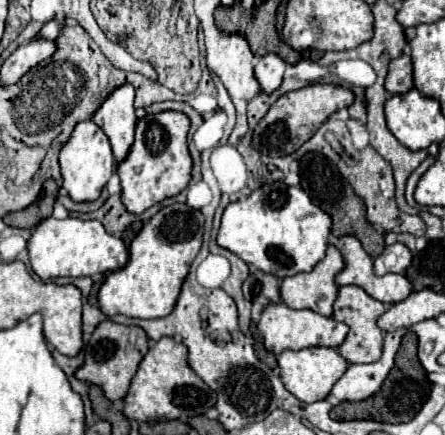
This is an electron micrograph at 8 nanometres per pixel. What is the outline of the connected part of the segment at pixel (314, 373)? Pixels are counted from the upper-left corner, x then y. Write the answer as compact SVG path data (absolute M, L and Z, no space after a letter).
M325 346L283 350L277 356L277 364L279 364L279 376L285 388L301 402L317 402L325 398L331 392L331 386L343 376L343 370L347 370L347 360L343 360L335 348L325 348Z

